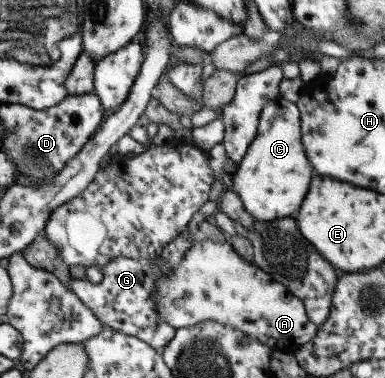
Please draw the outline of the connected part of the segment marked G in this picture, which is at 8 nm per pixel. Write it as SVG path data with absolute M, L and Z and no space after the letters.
M186 229L163 249L160 257L161 263L165 263L165 266L161 268L155 267L155 265L151 266L150 260L125 259L119 256L104 266L101 282L93 283L87 278L78 279L71 276L68 286L105 326L127 336L136 336L149 344L151 348L159 350L159 348L166 347L167 343L175 336L176 328L161 320L158 312L154 309L156 305L152 300L154 282L158 278L171 276L174 268L185 258L185 252L193 244L195 244L195 240L189 239Z

